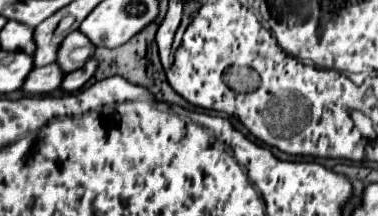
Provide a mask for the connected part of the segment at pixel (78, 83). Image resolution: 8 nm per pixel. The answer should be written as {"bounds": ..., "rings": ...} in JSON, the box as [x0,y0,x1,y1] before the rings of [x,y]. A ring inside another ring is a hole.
{"bounds":[61,58,97,92],"rings":[[[91,58],[91,60],[87,60],[87,64],[85,64],[81,70],[75,70],[75,72],[65,74],[61,88],[63,88],[65,92],[75,92],[75,90],[79,90],[79,88],[95,74],[95,70],[97,70],[97,60]]]}

